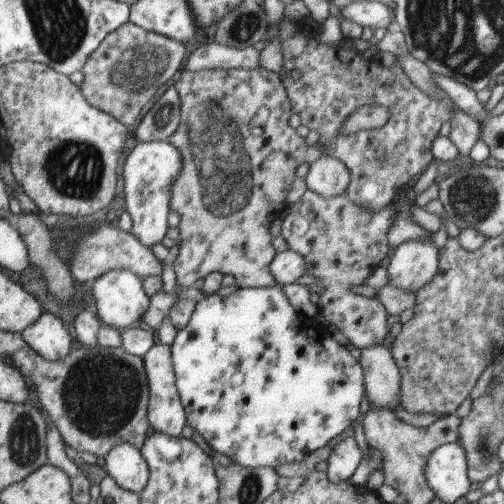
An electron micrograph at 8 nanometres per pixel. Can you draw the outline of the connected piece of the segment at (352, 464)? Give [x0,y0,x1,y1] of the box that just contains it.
[326,436,362,483]

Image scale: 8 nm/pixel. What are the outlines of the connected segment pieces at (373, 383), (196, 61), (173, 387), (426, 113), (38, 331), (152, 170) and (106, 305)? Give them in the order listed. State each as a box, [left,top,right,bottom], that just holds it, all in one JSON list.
[[359,343,400,413],[183,42,261,71],[142,341,186,437],[280,18,455,213],[20,313,71,361],[123,140,183,249],[91,270,149,330]]

